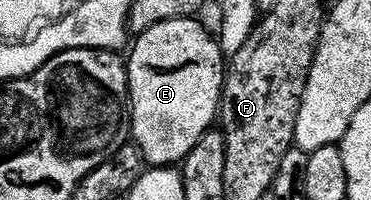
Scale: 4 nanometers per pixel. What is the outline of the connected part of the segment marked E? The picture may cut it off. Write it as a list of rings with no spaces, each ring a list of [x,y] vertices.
[[[180,16],[179,18],[171,18],[167,22],[155,22],[155,26],[147,26],[147,30],[136,33],[137,40],[128,49],[127,55],[127,71],[129,74],[129,127],[131,129],[132,143],[137,145],[137,149],[141,152],[142,161],[149,166],[177,166],[185,159],[185,155],[191,150],[191,146],[195,146],[195,142],[199,142],[199,138],[203,138],[203,134],[210,131],[214,127],[215,121],[219,116],[221,106],[221,87],[225,85],[225,70],[227,67],[226,57],[222,55],[218,41],[215,39],[214,33],[208,32],[203,25],[193,16]]]

